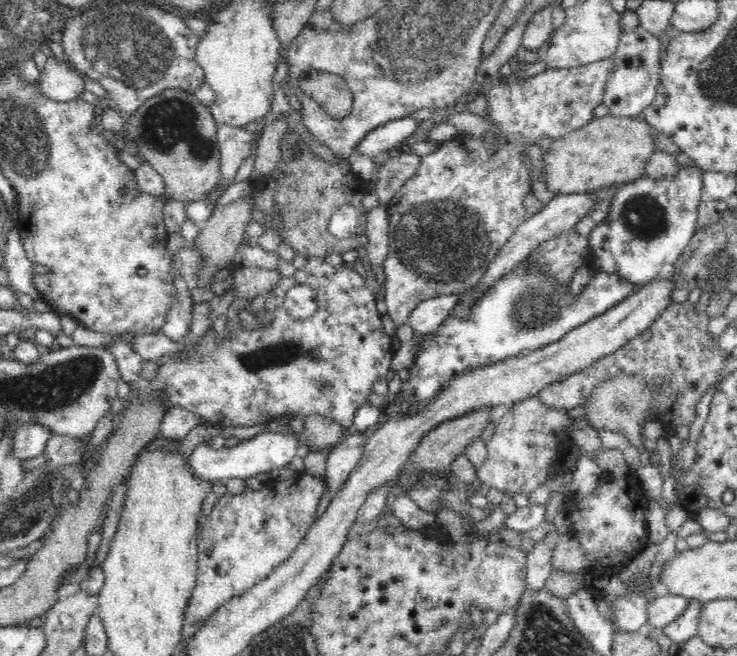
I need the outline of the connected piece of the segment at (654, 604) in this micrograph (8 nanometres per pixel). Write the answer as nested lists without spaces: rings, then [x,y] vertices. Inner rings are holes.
[[[661,592],[648,606],[647,618],[643,621],[644,631],[650,627],[662,631],[668,623],[674,622],[686,610],[690,599]]]

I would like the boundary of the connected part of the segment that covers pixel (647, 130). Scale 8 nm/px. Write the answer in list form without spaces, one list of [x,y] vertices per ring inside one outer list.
[[[610,114],[594,117],[586,126],[552,141],[547,153],[542,156],[545,167],[540,179],[545,180],[554,194],[595,193],[644,176],[646,162],[656,150],[652,128],[641,117]]]

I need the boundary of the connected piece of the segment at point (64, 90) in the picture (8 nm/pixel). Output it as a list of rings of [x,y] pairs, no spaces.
[[[54,56],[48,58],[41,72],[40,84],[43,92],[50,100],[69,102],[82,98],[84,81],[78,72],[71,71],[66,63]]]

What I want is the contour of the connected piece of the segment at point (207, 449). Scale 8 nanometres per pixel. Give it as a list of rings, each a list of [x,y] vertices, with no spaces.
[[[265,432],[258,436],[254,436],[254,438],[250,438],[250,440],[245,440],[244,442],[238,444],[238,446],[234,446],[234,448],[220,448],[220,450],[214,450],[214,448],[210,447],[210,440],[209,440],[209,446],[206,446],[206,444],[202,442],[200,445],[194,448],[194,451],[192,452],[192,454],[190,454],[190,458],[187,459],[187,464],[189,464],[189,471],[191,472],[191,474],[193,474],[193,477],[199,478],[200,480],[224,481],[227,478],[241,478],[245,480],[247,478],[256,476],[256,474],[260,474],[260,472],[270,472],[271,470],[274,470],[274,468],[282,468],[283,466],[290,464],[290,461],[294,459],[294,456],[297,456],[299,453],[301,453],[301,450],[298,449],[297,438],[293,436],[293,434],[281,434],[278,432]]]

